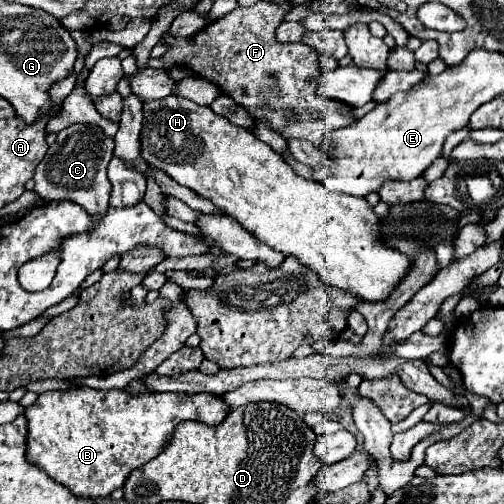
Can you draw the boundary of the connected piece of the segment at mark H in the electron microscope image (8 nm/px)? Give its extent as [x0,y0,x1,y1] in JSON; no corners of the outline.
[141,95,409,301]

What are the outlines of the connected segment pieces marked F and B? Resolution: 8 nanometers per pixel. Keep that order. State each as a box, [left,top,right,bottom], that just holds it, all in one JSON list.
[[161,1,355,145],[25,387,229,497]]

